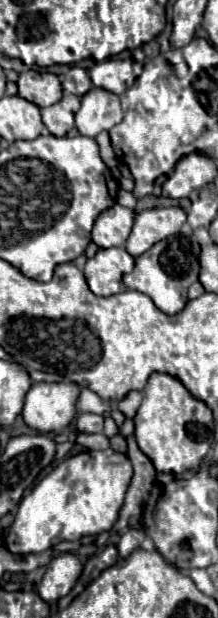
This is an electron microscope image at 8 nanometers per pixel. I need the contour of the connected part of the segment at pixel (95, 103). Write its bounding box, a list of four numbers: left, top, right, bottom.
[75,87,123,137]

